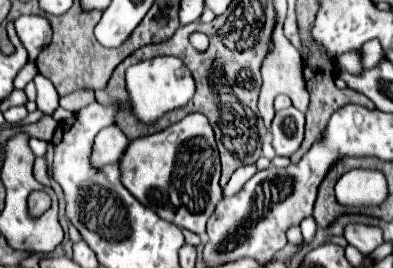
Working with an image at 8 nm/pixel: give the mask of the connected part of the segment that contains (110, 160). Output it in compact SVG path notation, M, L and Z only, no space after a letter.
M107 126L103 128L93 144L91 152L91 166L93 168L103 168L107 164L115 164L119 156L123 156L125 148L129 144L129 138L117 128L117 126Z

